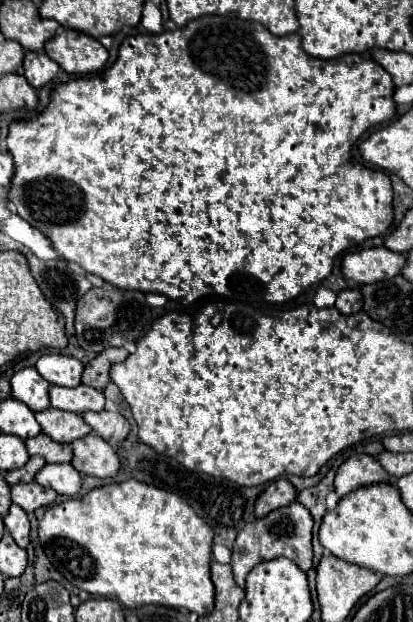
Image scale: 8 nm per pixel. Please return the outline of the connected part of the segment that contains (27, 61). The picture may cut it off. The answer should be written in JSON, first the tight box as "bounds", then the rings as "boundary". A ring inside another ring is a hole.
{"bounds":[24,52,60,88],"boundary":[[[26,52],[24,54],[24,76],[34,88],[42,88],[52,78],[56,78],[60,66],[52,62],[44,52]]]}

